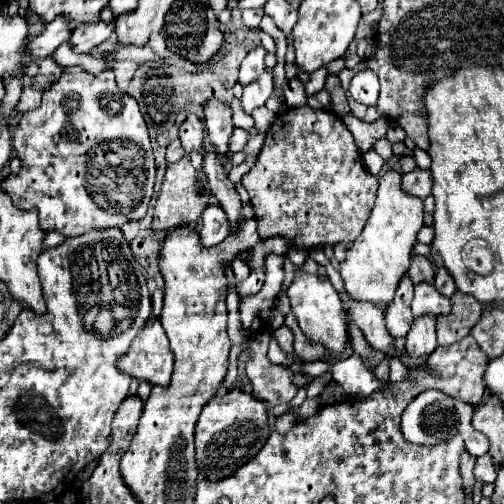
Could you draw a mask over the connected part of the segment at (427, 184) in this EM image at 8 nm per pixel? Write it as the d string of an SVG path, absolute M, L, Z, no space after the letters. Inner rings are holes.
M415 168L413 172L403 174L403 178L401 178L401 188L403 188L403 192L425 200L425 198L431 194L431 188L433 188L431 172L429 172L429 170Z

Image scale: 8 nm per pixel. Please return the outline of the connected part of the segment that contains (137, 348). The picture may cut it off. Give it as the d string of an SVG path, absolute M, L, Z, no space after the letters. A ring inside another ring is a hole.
M159 320L149 322L133 340L131 350L117 362L121 372L151 386L169 386L173 372L173 352Z

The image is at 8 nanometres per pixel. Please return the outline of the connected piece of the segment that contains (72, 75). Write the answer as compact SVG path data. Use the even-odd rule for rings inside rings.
M81 66L65 68L61 78L45 92L41 106L21 116L19 126L13 130L13 146L21 160L21 170L5 178L1 188L9 192L17 208L35 208L45 232L61 232L69 238L93 228L121 228L145 216L155 184L151 140L135 98L117 88L113 70L93 76Z

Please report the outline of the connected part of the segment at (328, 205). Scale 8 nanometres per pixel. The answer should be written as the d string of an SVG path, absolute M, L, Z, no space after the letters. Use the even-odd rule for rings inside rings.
M311 106L289 108L287 112L277 114L273 126L265 136L257 164L243 176L241 182L249 192L259 236L283 236L295 248L303 250L341 242L347 242L347 246L351 246L351 242L367 224L379 184L377 176L371 176L363 168L361 154L345 124L335 114L327 110L313 110Z

